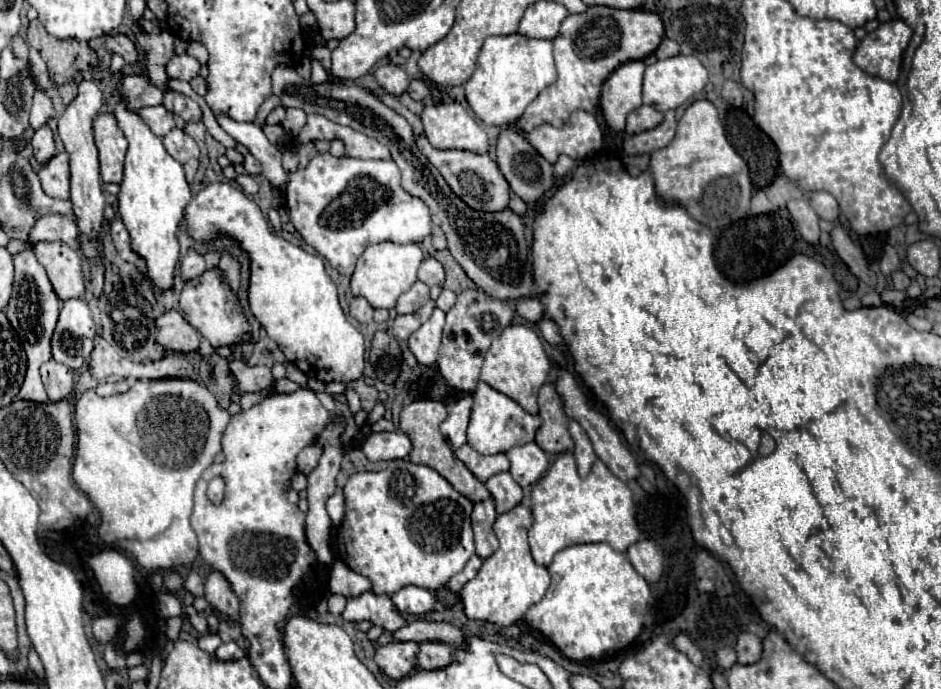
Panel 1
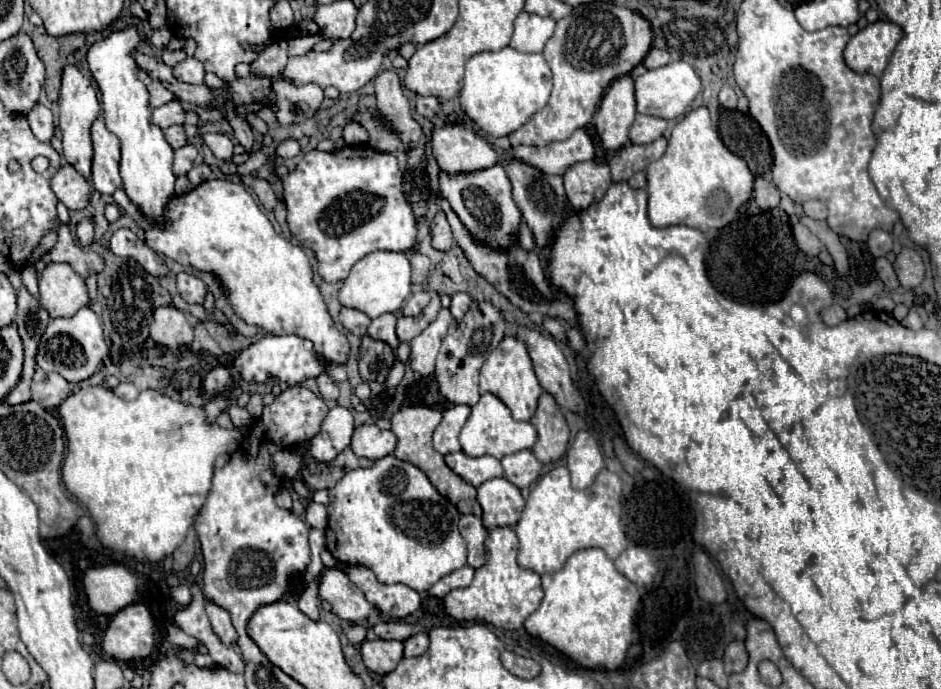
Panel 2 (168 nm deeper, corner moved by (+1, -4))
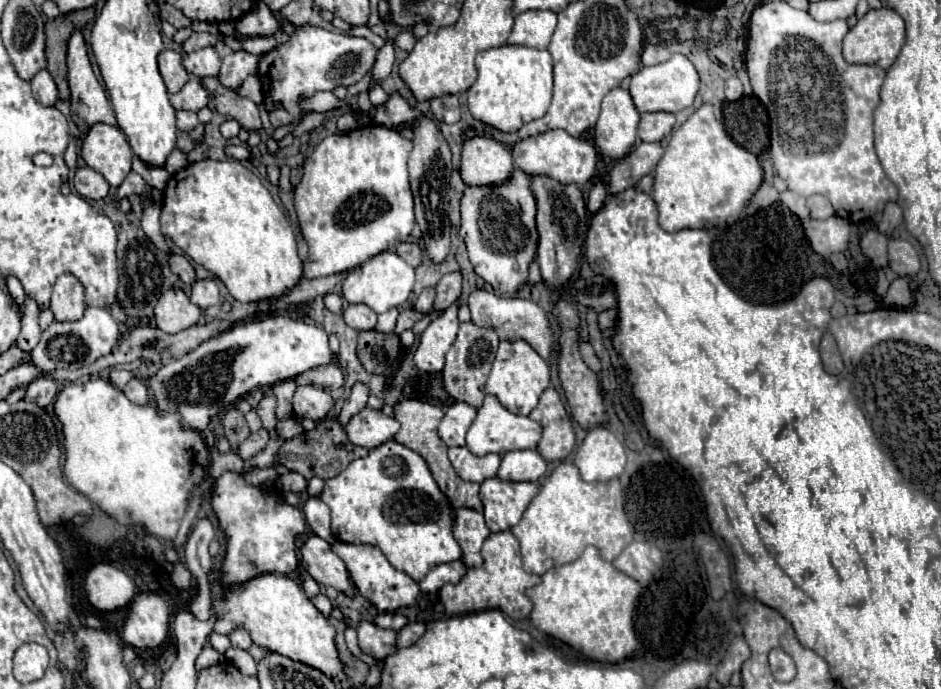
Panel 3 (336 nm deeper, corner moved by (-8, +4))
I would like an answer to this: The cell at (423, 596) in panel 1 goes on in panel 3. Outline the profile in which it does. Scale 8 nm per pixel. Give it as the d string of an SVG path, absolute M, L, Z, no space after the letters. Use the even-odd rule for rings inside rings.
M334 542L332 550L344 560L348 574L358 590L360 596L368 598L378 610L382 612L394 612L398 608L412 606L420 596L420 586L414 582L408 574L398 572L390 566L390 562L384 558L384 554L376 546L368 544L346 544L346 542Z

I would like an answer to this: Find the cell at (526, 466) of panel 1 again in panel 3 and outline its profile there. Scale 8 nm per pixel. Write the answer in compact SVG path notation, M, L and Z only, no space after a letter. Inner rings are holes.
M514 450L506 452L498 470L498 478L502 480L528 480L538 482L546 472L546 460L536 450Z

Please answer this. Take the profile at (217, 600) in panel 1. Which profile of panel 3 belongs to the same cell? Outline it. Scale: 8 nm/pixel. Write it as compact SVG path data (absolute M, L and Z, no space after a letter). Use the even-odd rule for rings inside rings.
M234 628L230 634L228 634L230 642L234 648L244 648L248 650L252 646L252 640L250 640L250 634L244 630L244 628Z

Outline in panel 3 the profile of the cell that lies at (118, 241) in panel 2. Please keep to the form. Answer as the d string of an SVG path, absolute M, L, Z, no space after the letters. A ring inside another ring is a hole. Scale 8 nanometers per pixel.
M170 254L170 256L168 256L168 264L170 264L170 270L172 270L182 282L192 284L192 282L196 280L194 268L190 266L190 262L188 262L184 256L180 256L180 254Z

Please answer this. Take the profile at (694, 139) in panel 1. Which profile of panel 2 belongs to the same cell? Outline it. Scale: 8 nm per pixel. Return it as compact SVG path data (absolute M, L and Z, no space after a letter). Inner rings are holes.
M705 106L695 108L691 114L687 114L671 132L669 144L665 154L649 164L647 168L647 194L649 194L649 222L655 228L667 228L675 224L685 224L691 228L697 228L701 232L719 230L727 226L739 212L739 206L745 204L751 198L753 192L753 180L755 176L747 168L747 162L731 154L725 144L721 142L717 130L711 126L709 110Z

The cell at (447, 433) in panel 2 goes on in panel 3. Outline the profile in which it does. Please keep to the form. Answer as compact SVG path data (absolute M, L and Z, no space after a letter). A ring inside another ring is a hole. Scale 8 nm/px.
M456 402L452 404L440 426L438 426L438 436L444 440L446 446L462 446L464 444L464 436L470 428L470 424L474 422L476 416L476 408L466 404L466 402Z

